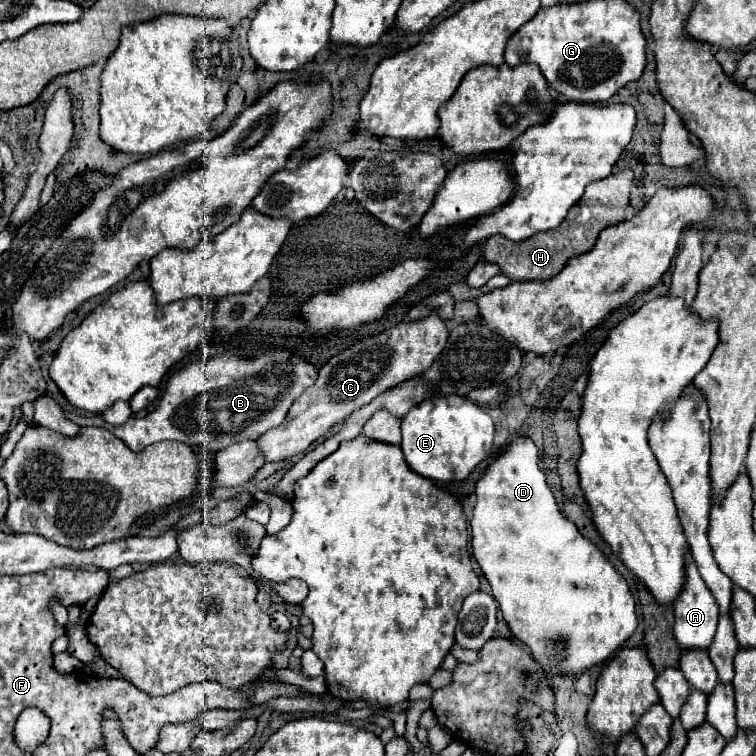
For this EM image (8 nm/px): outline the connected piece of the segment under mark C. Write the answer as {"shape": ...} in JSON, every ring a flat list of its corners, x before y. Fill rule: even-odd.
{"shape":[[433,311,425,319,395,323,391,329,361,339,353,343,349,349,337,353,321,367,315,385,311,385,291,405,285,421,279,427,273,427,261,437,257,437,257,447,263,459,267,463,277,463,303,453,333,425,343,423,345,417,349,417,349,413,371,403,389,387,399,385,401,381,415,377,417,373,423,373,443,351,447,337,449,329,445,321,437,315,437,311]]}

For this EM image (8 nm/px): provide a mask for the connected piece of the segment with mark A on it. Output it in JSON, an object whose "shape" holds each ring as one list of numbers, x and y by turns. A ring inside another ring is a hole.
{"shape":[[687,555,687,577,685,577,685,587,681,591,681,597,677,597,673,609,675,609,675,627,673,627,673,635,677,645,681,647,681,651,689,651,689,649,709,649,717,631,717,603,713,601,713,595,709,595,709,589,705,585,705,581,701,579,697,567,691,561,691,555]]}

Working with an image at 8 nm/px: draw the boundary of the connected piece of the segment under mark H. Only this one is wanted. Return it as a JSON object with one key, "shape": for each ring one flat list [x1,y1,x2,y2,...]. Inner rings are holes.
{"shape":[[613,171,605,181,595,181,593,185,587,185,585,195,573,209,569,209,565,221,557,229,549,229,545,233,537,233,525,241,509,241,503,235,493,235,485,241,483,253,485,261,497,263,501,267,501,273,507,275,511,281,531,281,531,279,551,279,555,277,567,259,575,255,587,253,595,241,597,235,619,221,625,219,625,207,629,205,629,191,631,191,633,171]]}

